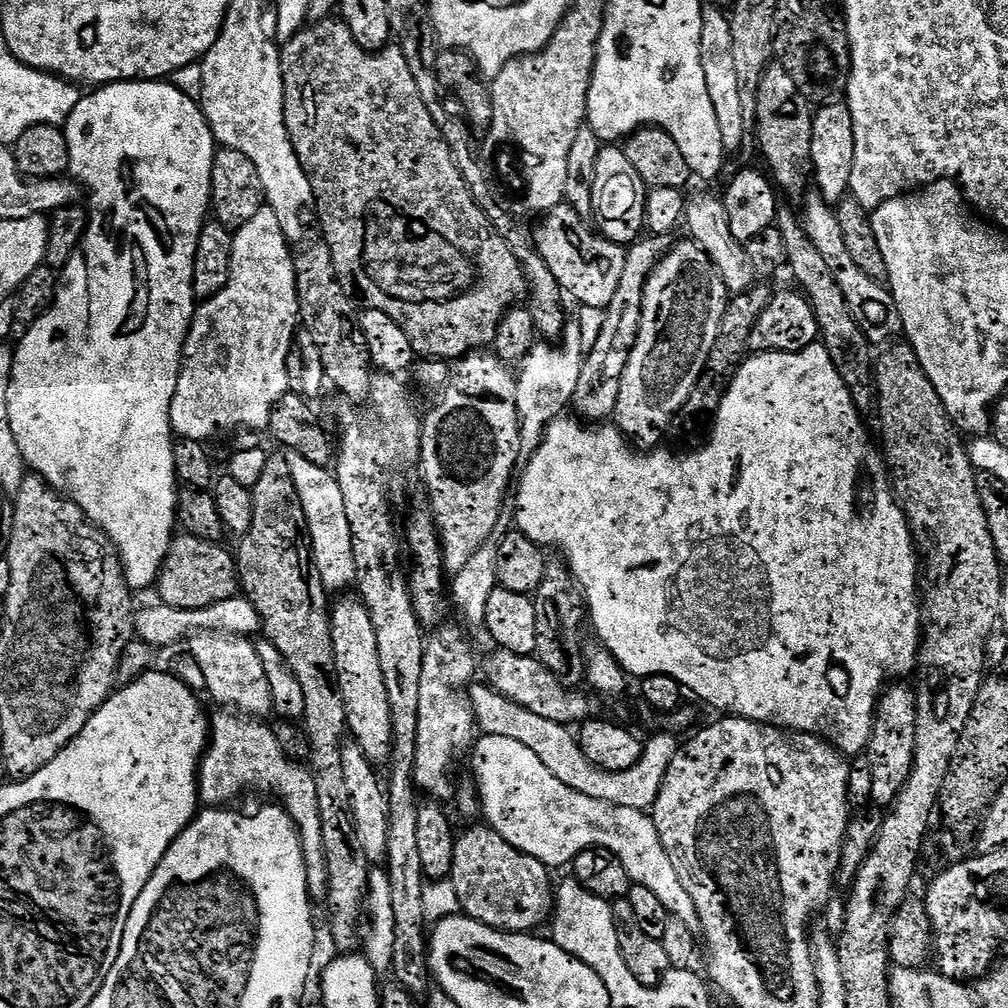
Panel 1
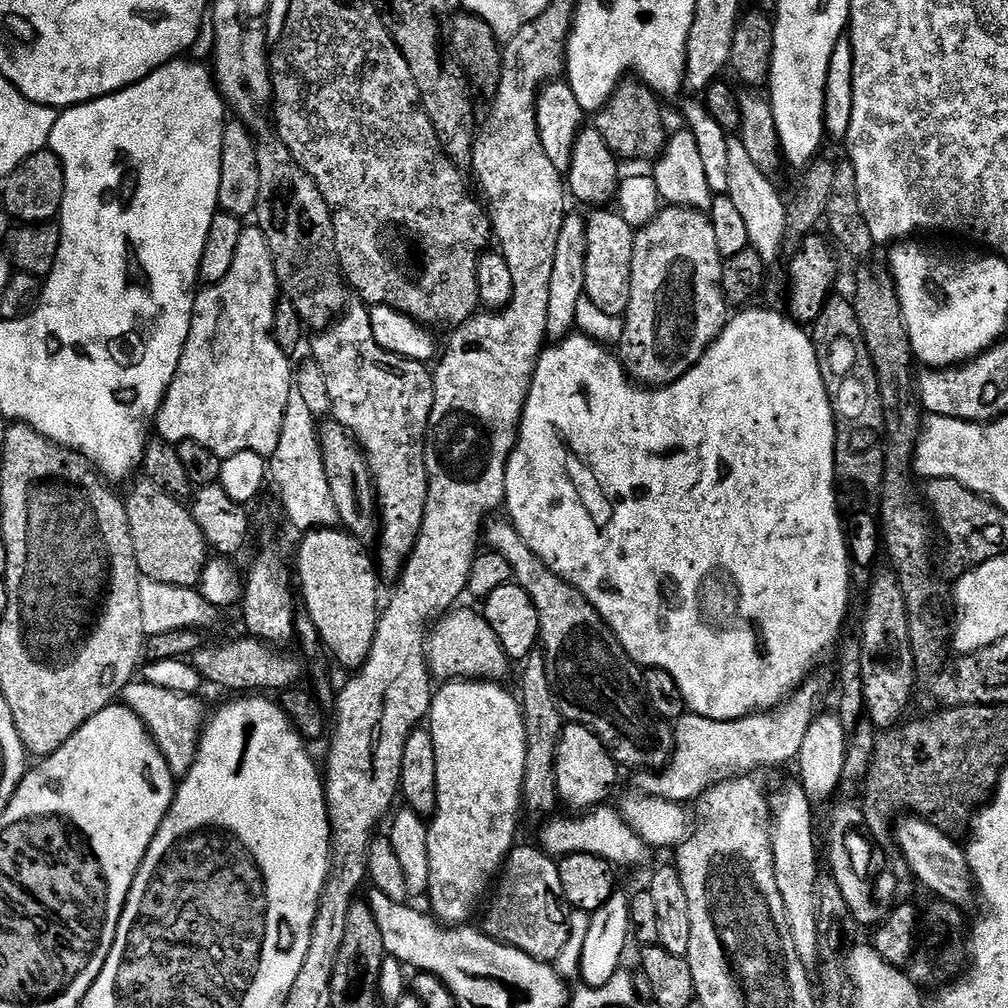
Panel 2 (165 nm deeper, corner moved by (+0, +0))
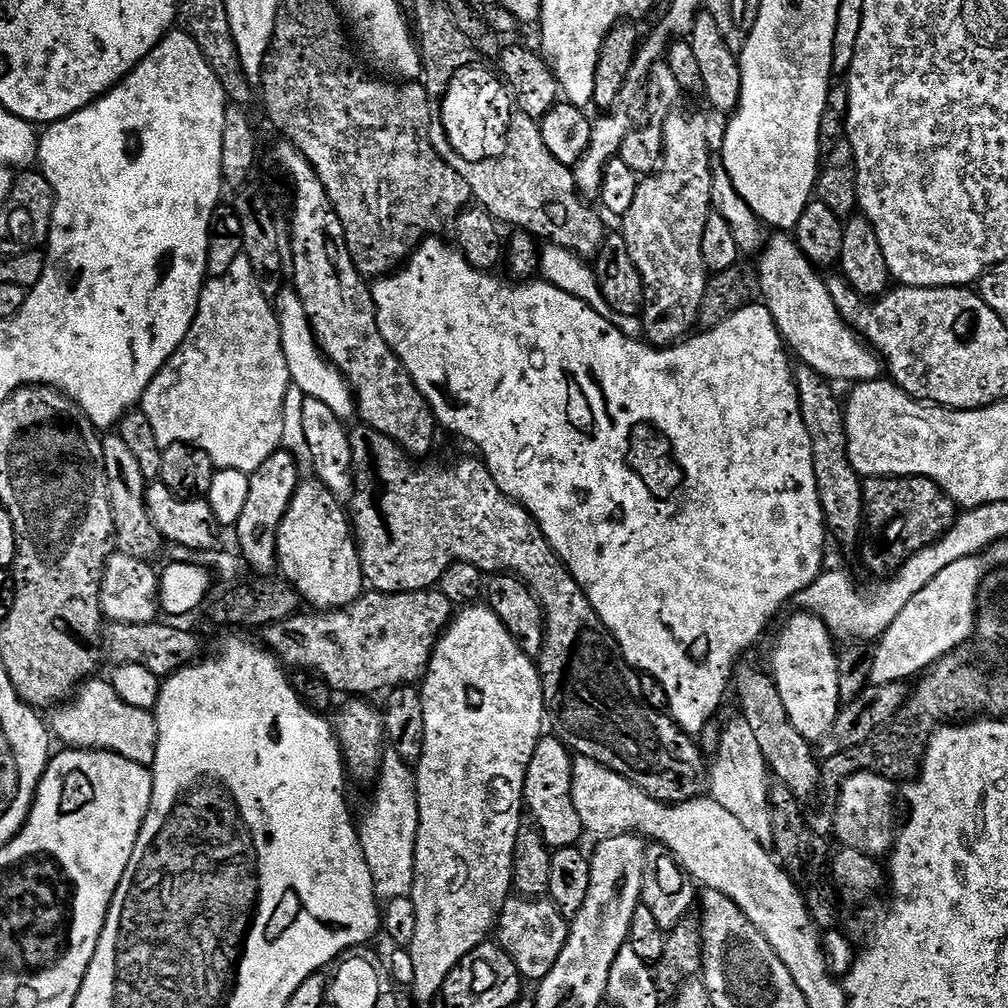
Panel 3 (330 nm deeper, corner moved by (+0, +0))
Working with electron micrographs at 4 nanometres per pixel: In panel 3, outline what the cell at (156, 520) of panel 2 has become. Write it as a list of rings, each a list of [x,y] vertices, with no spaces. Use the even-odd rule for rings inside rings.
[[[108,434],[104,441],[104,469],[108,479],[108,497],[110,498],[110,510],[114,514],[116,523],[115,547],[122,555],[130,555],[132,558],[145,561],[155,561],[159,554],[162,541],[154,522],[148,516],[148,507],[144,501],[146,481],[142,469],[138,467],[138,461],[134,454],[130,454],[130,446],[122,442],[119,434]]]

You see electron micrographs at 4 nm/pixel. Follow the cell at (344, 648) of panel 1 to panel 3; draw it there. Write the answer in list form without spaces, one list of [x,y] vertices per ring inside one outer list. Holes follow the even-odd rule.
[[[317,479],[301,481],[277,533],[277,565],[283,579],[318,612],[350,607],[366,588],[359,545],[347,511],[330,489]]]

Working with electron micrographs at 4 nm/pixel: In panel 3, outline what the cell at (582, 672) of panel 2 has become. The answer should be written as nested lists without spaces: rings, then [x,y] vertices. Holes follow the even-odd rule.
[[[392,439],[388,441],[388,480],[384,480],[384,468],[380,468],[380,464],[376,464],[376,476],[380,476],[380,480],[376,480],[376,484],[380,484],[380,496],[388,496],[388,552],[404,552],[404,588],[381,588],[378,592],[396,594],[433,589],[440,582],[442,574],[450,566],[456,565],[458,562],[477,566],[480,572],[488,576],[504,574],[504,560],[508,560],[508,564],[516,564],[516,568],[512,569],[510,574],[519,577],[531,589],[545,614],[544,646],[540,651],[536,665],[540,672],[545,715],[551,731],[556,734],[562,734],[564,743],[577,757],[593,760],[618,774],[622,774],[622,778],[626,778],[638,785],[651,800],[661,800],[663,804],[685,804],[691,800],[701,799],[702,792],[692,788],[692,783],[695,782],[696,775],[700,772],[700,752],[696,749],[697,741],[693,737],[687,736],[677,726],[675,720],[665,711],[659,711],[647,705],[641,690],[641,675],[635,668],[625,662],[620,646],[612,636],[612,632],[598,618],[597,612],[590,606],[589,599],[586,598],[582,588],[578,586],[577,580],[570,575],[568,568],[561,562],[560,557],[549,547],[548,540],[541,534],[541,528],[537,526],[536,520],[519,503],[503,494],[498,484],[494,481],[494,476],[490,474],[487,463],[479,457],[473,457],[460,460],[450,465],[449,468],[434,462],[426,468],[417,469],[414,466],[415,461],[404,451],[400,444]]]

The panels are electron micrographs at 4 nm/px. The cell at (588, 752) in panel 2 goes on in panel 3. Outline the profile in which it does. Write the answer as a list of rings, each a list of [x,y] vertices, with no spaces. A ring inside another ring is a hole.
[[[546,734],[534,750],[534,757],[527,767],[526,782],[523,786],[524,805],[536,822],[535,827],[548,848],[575,847],[584,836],[584,827],[572,804],[573,757],[563,739]]]

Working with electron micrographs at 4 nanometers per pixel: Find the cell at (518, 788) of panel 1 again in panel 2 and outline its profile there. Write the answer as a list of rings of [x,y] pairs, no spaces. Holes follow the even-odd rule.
[[[597,806],[583,814],[577,820],[556,820],[552,818],[540,832],[539,847],[553,858],[563,858],[575,852],[585,852],[609,860],[614,866],[620,864],[640,864],[650,853],[650,845],[628,825],[623,815],[607,806]]]

